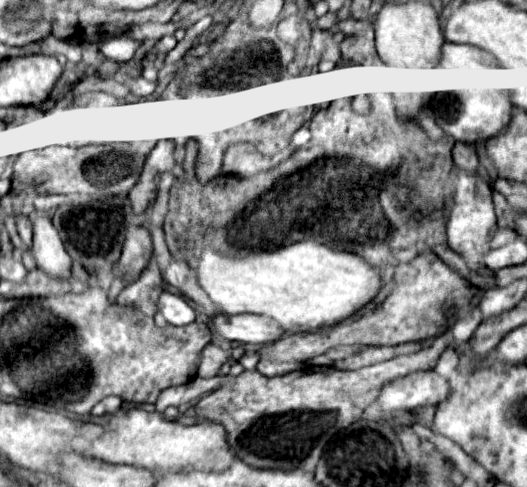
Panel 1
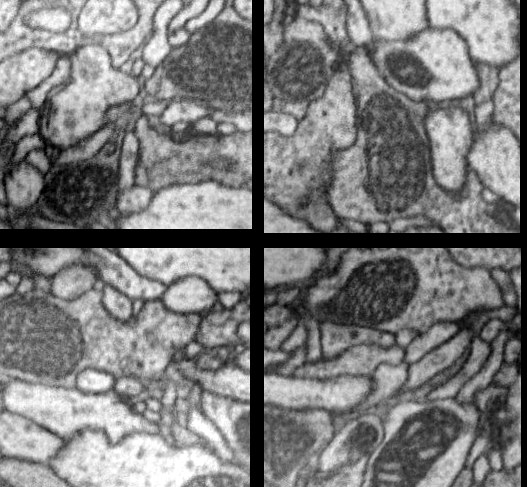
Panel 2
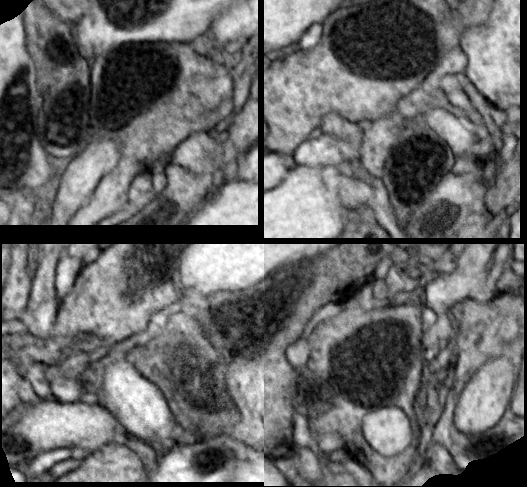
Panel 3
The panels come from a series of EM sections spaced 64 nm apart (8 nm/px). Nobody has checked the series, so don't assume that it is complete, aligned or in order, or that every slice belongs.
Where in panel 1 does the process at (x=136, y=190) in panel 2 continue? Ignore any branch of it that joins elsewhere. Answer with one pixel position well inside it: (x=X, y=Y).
(x=180, y=275)

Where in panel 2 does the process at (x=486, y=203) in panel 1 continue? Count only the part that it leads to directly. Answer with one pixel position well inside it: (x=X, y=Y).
(x=449, y=130)

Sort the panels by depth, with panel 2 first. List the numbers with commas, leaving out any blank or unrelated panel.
2, 3, 1

